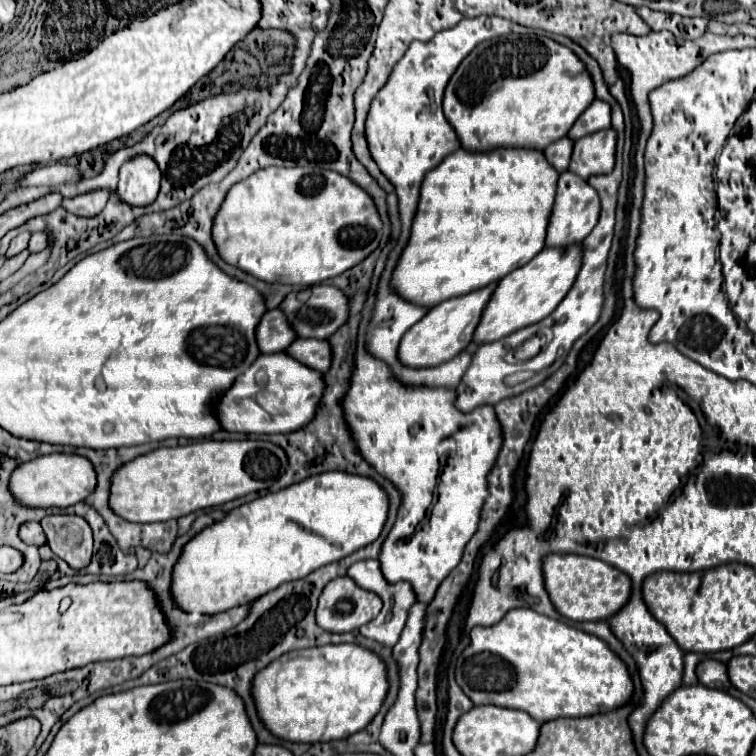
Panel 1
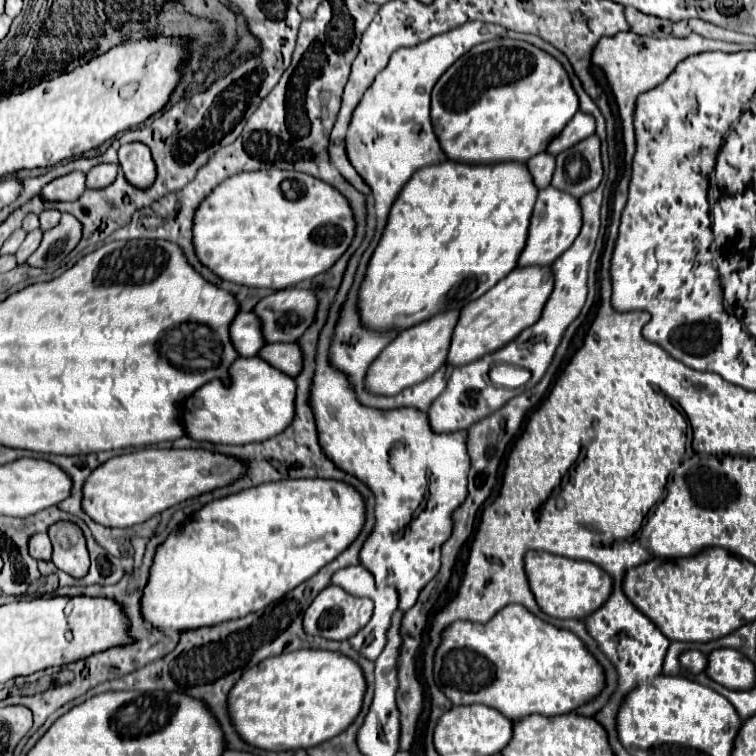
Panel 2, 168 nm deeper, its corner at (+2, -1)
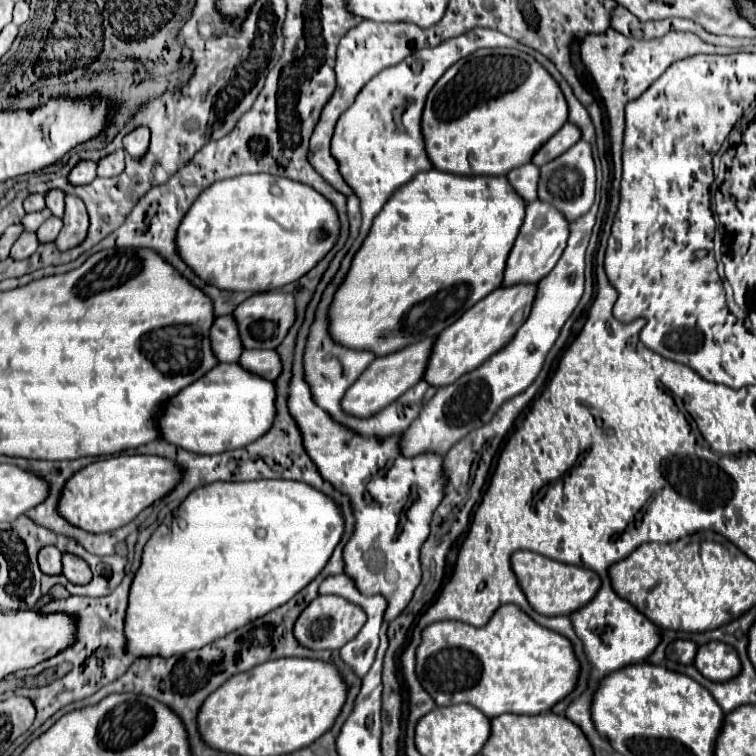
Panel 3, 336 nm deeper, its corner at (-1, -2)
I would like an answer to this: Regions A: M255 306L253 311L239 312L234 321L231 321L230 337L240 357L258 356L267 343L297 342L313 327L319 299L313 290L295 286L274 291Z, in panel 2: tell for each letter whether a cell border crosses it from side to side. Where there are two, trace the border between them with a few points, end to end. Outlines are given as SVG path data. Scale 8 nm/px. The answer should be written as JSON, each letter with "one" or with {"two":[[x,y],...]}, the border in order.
{"A":{"two":[[254,311],[261,321],[262,337],[267,342]]}}

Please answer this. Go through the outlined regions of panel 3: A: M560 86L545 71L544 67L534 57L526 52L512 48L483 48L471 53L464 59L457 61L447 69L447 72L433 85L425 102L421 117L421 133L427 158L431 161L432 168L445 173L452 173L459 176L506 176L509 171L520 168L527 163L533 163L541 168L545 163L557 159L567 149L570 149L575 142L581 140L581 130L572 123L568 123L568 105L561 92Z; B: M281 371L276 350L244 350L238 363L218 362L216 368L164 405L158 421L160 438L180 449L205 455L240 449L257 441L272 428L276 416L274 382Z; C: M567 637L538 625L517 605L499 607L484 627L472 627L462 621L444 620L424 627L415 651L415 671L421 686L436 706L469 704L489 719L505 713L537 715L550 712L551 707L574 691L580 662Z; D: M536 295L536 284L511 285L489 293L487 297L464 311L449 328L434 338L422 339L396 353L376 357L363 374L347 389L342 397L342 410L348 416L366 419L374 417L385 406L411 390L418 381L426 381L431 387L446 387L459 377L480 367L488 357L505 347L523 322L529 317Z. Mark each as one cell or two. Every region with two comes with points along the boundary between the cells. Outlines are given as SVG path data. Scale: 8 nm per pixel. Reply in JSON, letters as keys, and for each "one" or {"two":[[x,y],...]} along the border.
{"A":{"two":[[566,122],[532,155],[530,162]]},"B":{"two":[[238,361],[252,372],[266,377],[273,382]]},"C":"one","D":{"two":[[435,339],[428,354],[424,373],[421,376],[422,380]]}}

